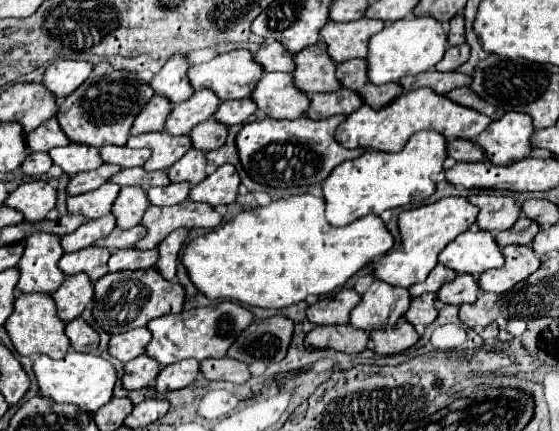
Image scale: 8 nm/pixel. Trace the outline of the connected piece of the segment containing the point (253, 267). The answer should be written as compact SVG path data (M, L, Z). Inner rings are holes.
M313 194L289 196L265 208L253 208L199 236L183 250L183 264L209 300L237 300L261 308L285 308L309 294L329 294L357 274L375 256L387 254L395 238L377 214L347 226L331 226L325 218L325 198Z

